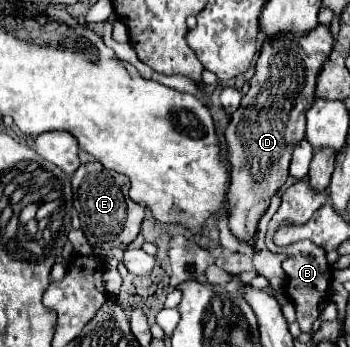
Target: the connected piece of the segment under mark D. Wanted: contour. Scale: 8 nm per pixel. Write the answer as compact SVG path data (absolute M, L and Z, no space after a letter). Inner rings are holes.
M317 26L305 38L277 36L263 44L261 56L251 78L249 92L241 98L239 110L231 114L225 130L225 142L231 164L229 184L229 228L231 232L253 244L257 222L269 208L271 196L285 184L289 162L297 142L305 138L305 114L315 100L315 80L333 48L329 28Z

